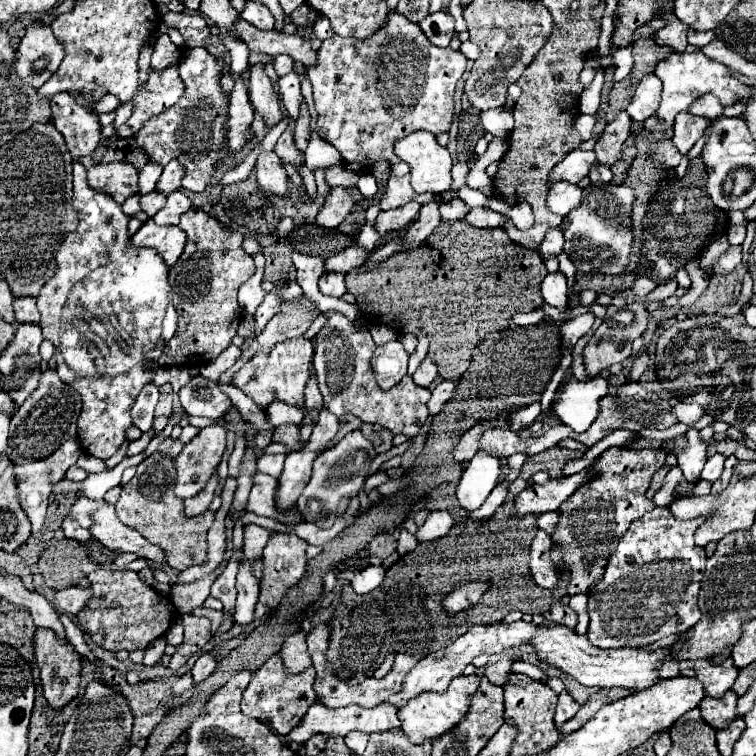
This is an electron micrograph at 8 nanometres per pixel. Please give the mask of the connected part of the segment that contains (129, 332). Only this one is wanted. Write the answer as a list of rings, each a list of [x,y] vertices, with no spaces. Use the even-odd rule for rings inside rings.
[[[79,162],[73,164],[73,190],[79,226],[65,238],[55,254],[57,272],[41,288],[37,310],[41,314],[39,324],[43,328],[43,338],[51,340],[55,346],[53,358],[57,360],[60,379],[79,392],[83,402],[77,420],[81,448],[91,456],[107,460],[121,448],[127,430],[133,426],[131,408],[135,398],[157,372],[146,365],[148,362],[155,364],[163,353],[176,332],[179,315],[172,303],[173,290],[167,280],[169,268],[165,268],[165,272],[149,268],[149,250],[129,244],[129,216],[111,194],[97,192],[87,184],[85,166]],[[59,318],[61,330],[57,332]]]

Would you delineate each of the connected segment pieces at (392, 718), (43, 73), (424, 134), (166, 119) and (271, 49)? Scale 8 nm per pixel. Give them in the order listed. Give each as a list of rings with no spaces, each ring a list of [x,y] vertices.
[[[315,702],[307,714],[303,716],[301,724],[297,728],[293,728],[293,732],[287,736],[291,742],[295,744],[303,744],[307,742],[313,734],[329,734],[329,736],[347,736],[351,730],[359,730],[359,732],[365,732],[365,734],[371,734],[371,732],[383,732],[385,728],[399,728],[399,718],[397,718],[397,712],[395,712],[395,706],[393,704],[379,704],[377,708],[361,708],[361,706],[345,706],[345,708],[327,708],[323,706],[321,702]]]
[[[33,22],[27,26],[27,34],[19,42],[15,72],[23,82],[41,88],[59,68],[63,56],[65,50],[53,36],[51,26]]]
[[[427,130],[411,132],[411,134],[407,134],[395,142],[395,154],[411,166],[411,172],[409,172],[411,174],[411,186],[417,194],[423,194],[423,192],[443,194],[449,190],[453,164],[451,164],[451,156],[449,156],[447,148],[437,142],[435,134],[431,134]]]
[[[189,48],[189,52],[185,52],[185,60],[181,60],[185,96],[181,96],[181,100],[173,108],[167,108],[161,116],[153,116],[153,120],[149,120],[145,128],[137,132],[137,144],[153,162],[165,166],[171,158],[179,158],[181,164],[185,164],[187,174],[183,176],[181,184],[193,192],[201,192],[211,182],[213,166],[225,156],[225,106],[229,94],[225,94],[219,86],[221,70],[223,64],[217,64],[209,52]]]
[[[245,20],[237,22],[237,32],[241,32],[241,38],[253,52],[265,52],[271,56],[289,54],[293,60],[297,62],[301,60],[305,66],[313,64],[315,50],[299,34],[285,34],[285,32],[277,32],[275,28],[259,30]]]

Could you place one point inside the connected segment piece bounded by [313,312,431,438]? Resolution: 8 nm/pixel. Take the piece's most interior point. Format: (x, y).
(343, 359)

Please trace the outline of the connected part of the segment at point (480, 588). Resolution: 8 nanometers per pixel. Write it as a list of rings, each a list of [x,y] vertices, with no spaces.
[[[467,582],[463,586],[457,586],[447,598],[445,598],[445,608],[449,610],[449,614],[455,614],[459,610],[471,608],[473,604],[479,602],[481,594],[487,590],[487,584],[483,582]]]

